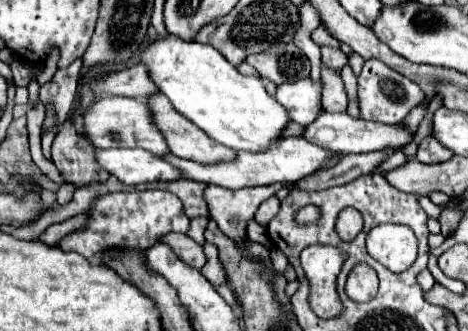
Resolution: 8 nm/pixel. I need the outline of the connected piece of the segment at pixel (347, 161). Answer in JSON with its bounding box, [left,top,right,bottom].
[296,151,388,191]

